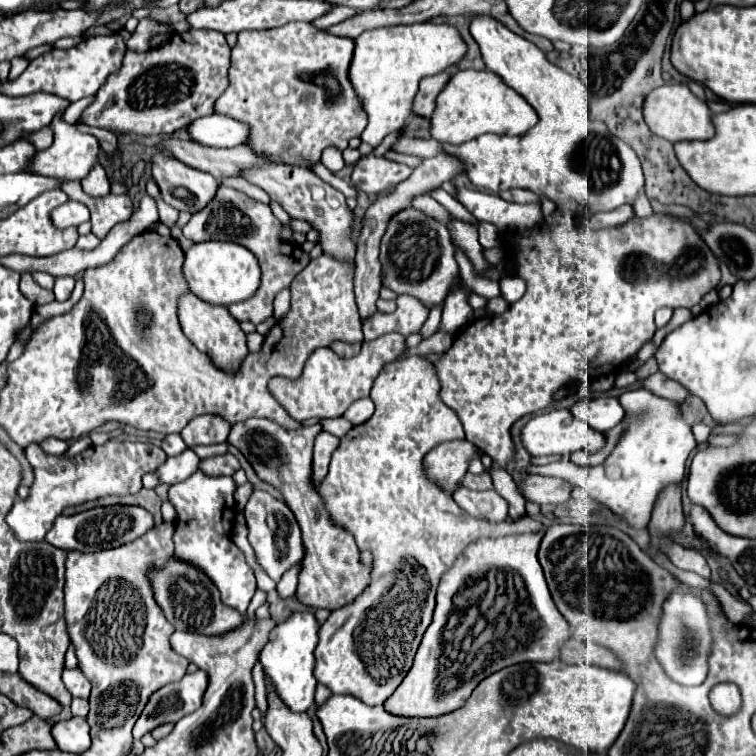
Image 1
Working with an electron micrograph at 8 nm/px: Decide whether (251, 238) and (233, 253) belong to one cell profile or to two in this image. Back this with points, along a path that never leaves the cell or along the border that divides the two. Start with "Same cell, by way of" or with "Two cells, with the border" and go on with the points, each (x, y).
Two cells, with the border (195, 243), (218, 240), (231, 241), (232, 243), (243, 245), (258, 260), (261, 271), (260, 283)

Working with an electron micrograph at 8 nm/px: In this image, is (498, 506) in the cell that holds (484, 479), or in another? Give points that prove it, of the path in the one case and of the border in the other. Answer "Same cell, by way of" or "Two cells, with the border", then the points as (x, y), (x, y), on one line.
Two cells, with the border (462, 484), (464, 485), (464, 487), (467, 487), (468, 489), (474, 491), (487, 491), (494, 488)

